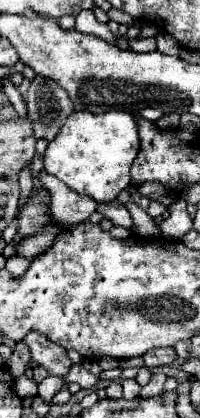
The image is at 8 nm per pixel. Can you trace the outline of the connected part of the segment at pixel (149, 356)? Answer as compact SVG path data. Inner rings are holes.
M156 347L156 349L146 351L142 359L144 359L144 365L146 365L148 369L156 371L156 369L162 367L162 365L172 365L172 363L178 359L178 355L174 353L172 347Z

